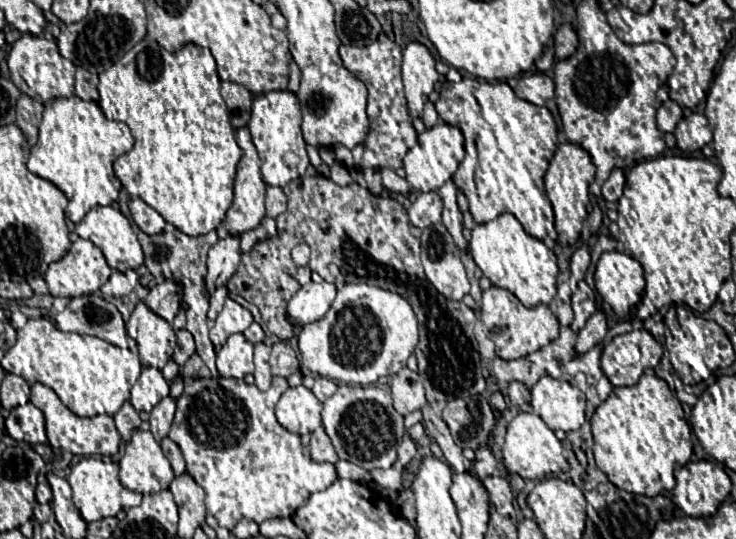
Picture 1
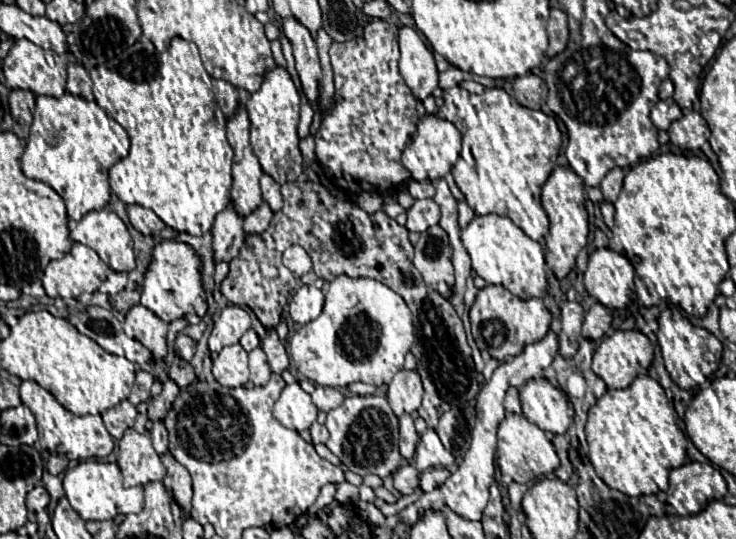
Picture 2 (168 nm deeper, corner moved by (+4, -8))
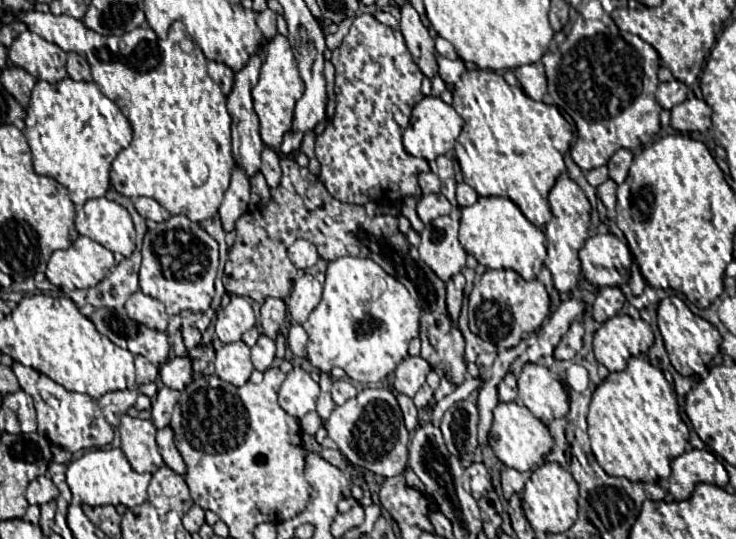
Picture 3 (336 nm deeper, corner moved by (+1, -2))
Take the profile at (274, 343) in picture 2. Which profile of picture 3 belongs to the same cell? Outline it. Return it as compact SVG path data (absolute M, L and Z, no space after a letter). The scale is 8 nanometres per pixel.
M265 298L265 302L261 304L261 326L263 332L269 338L275 338L279 332L279 322L277 320L285 320L287 316L287 308L285 302L279 298Z

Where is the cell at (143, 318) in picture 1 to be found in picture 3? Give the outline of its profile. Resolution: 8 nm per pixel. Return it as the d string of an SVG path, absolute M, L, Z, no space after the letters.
M143 292L131 294L131 298L125 304L125 312L131 320L135 320L139 324L145 324L149 328L155 328L155 330L165 330L167 328L167 318L169 316L165 314L165 306L157 298L151 298Z

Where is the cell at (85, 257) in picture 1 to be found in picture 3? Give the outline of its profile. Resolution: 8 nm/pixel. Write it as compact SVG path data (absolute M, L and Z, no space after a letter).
M79 236L69 248L55 250L45 276L63 292L99 284L115 264L113 254L87 236Z

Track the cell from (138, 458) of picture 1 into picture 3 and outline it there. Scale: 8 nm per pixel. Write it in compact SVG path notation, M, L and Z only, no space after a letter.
M121 416L121 450L125 452L135 472L155 472L163 466L163 458L155 444L153 420L141 420L133 416Z

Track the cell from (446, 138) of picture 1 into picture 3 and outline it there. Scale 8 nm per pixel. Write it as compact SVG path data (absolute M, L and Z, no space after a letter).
M423 96L411 112L409 126L403 132L403 146L411 156L425 158L427 162L433 162L441 154L449 154L455 146L455 140L463 128L463 118L453 110L453 106L445 104L437 96Z

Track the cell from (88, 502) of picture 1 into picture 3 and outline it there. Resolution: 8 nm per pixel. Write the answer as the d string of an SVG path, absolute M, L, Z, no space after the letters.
M121 448L111 450L91 450L83 454L81 458L69 462L67 466L67 484L73 492L73 496L79 496L83 504L89 506L117 506L125 504L127 508L139 506L147 500L147 486L149 486L151 474L139 474L131 468L127 456L121 452Z

